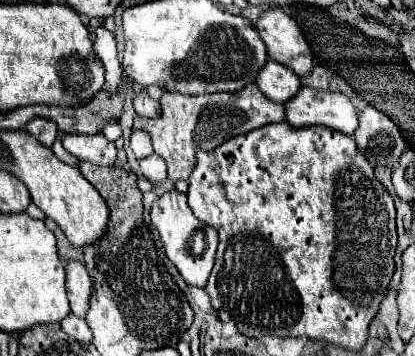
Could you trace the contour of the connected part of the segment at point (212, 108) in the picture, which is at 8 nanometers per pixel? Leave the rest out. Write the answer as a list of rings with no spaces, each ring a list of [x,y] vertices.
[[[249,83],[237,93],[213,93],[197,97],[165,93],[161,97],[161,115],[157,119],[135,117],[133,129],[141,129],[150,134],[154,152],[166,161],[167,177],[171,181],[179,181],[189,179],[191,171],[195,169],[195,153],[200,147],[195,133],[203,133],[203,151],[213,151],[237,135],[249,133],[269,123],[281,123],[283,119],[283,105],[265,99],[257,85]]]

